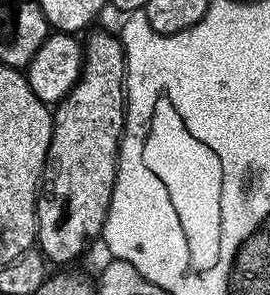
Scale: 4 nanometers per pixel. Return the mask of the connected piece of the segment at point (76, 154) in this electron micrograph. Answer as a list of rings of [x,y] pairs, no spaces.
[[[93,33],[88,34],[89,42],[84,42],[85,62],[81,68],[81,77],[75,83],[75,87],[67,94],[65,98],[58,101],[53,114],[53,134],[51,135],[51,143],[49,150],[45,156],[45,169],[41,172],[41,183],[37,191],[37,239],[36,248],[45,258],[46,262],[57,264],[57,267],[65,267],[68,261],[73,261],[89,244],[95,242],[101,236],[101,230],[105,227],[105,210],[109,206],[109,200],[113,194],[113,180],[117,178],[117,154],[121,144],[121,134],[125,128],[125,46],[122,45],[120,36],[109,33]]]

